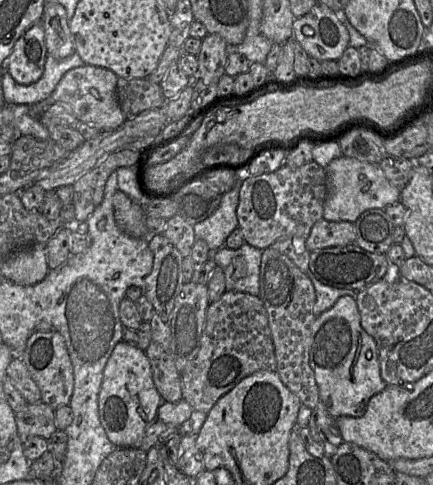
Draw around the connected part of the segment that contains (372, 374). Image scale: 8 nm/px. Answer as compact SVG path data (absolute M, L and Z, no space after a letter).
M350 296L339 298L328 310L316 318L312 326L309 364L314 371L320 402L333 418L361 417L372 396L387 387L380 375L380 363L375 340L361 326L356 301Z

